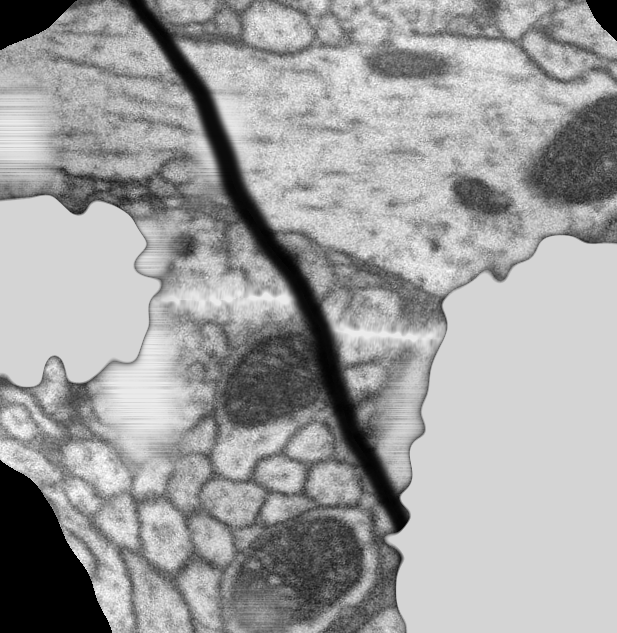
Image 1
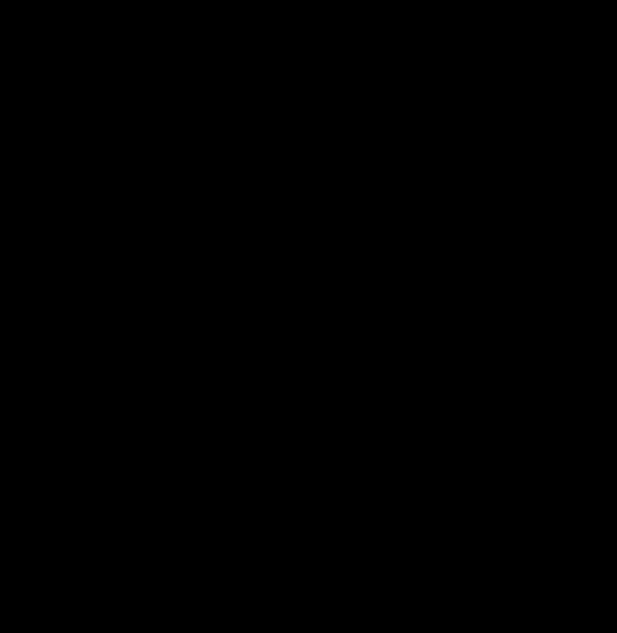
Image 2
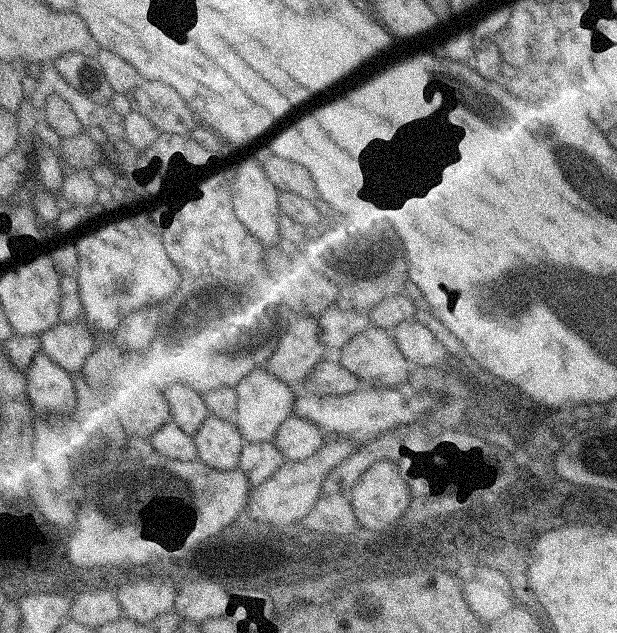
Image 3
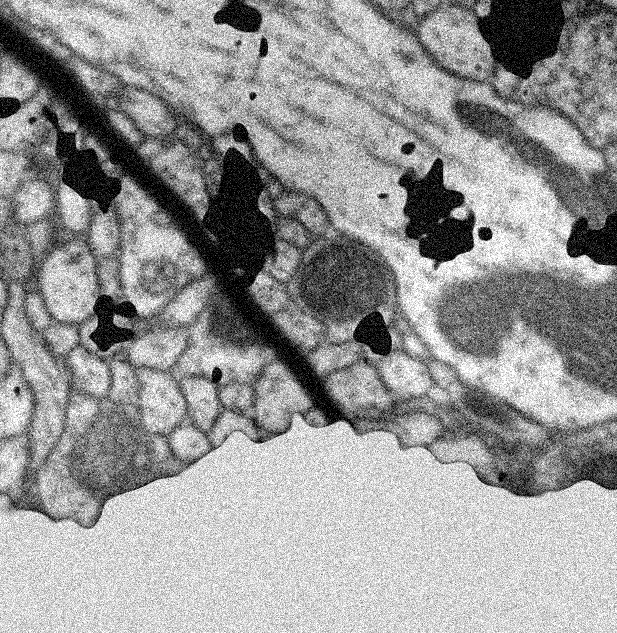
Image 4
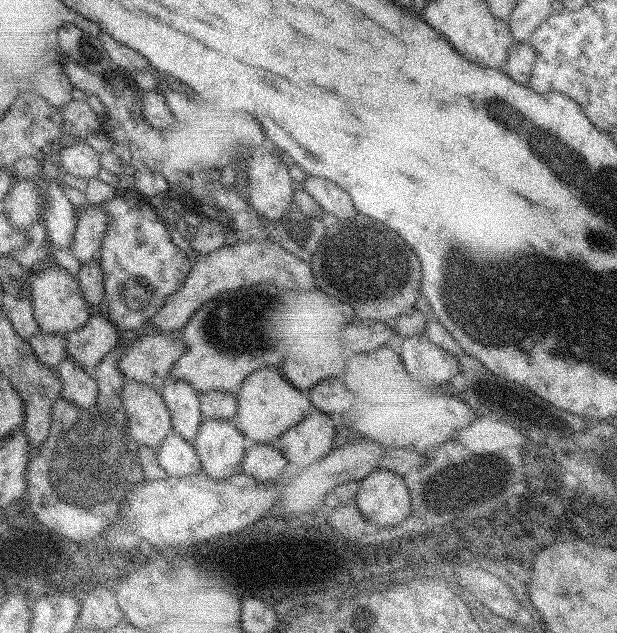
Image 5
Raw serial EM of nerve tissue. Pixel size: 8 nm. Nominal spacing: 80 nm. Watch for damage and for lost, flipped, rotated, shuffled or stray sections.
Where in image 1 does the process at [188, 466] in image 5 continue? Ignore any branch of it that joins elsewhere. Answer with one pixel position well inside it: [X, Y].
[279, 508]

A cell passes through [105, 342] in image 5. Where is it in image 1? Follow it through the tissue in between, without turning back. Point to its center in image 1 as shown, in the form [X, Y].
[152, 478]

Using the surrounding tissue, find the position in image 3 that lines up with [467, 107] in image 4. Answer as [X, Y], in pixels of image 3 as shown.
[453, 80]

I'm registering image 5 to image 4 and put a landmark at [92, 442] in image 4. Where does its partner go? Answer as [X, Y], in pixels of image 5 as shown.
[78, 455]

